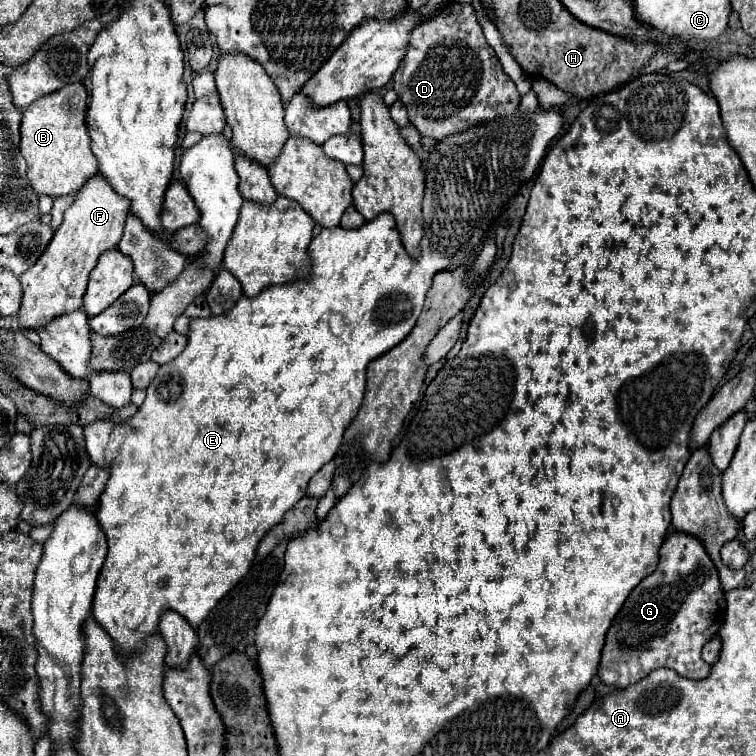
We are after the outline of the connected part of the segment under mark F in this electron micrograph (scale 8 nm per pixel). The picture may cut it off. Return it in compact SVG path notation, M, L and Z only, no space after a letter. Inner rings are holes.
M94 175L84 183L74 203L66 209L62 225L54 233L40 259L18 277L24 291L22 307L18 311L18 327L36 329L54 315L82 307L88 275L98 257L104 251L114 249L122 239L128 213L130 201L126 197L122 199L122 195L118 195L102 175Z

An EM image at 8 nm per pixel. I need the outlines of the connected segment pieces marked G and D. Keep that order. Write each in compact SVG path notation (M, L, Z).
M674 533L668 537L660 549L660 561L652 575L644 577L636 589L628 595L626 603L622 605L620 613L614 617L606 643L602 649L600 665L598 665L598 677L604 685L612 687L628 687L640 679L644 679L650 671L668 667L674 669L678 675L700 681L710 675L712 665L708 665L700 651L708 639L718 635L718 629L724 619L724 593L718 581L718 571L714 563L710 563L710 557L702 547L698 547L698 539L690 539L690 535L678 535Z
M448 1L444 3L430 19L422 21L410 39L406 57L402 59L398 71L394 73L394 91L398 99L406 105L410 123L428 137L444 139L454 131L466 131L474 123L494 119L498 115L512 113L520 101L520 93L514 87L514 81L504 73L494 49L486 43L482 27L476 19L476 13L470 3Z

